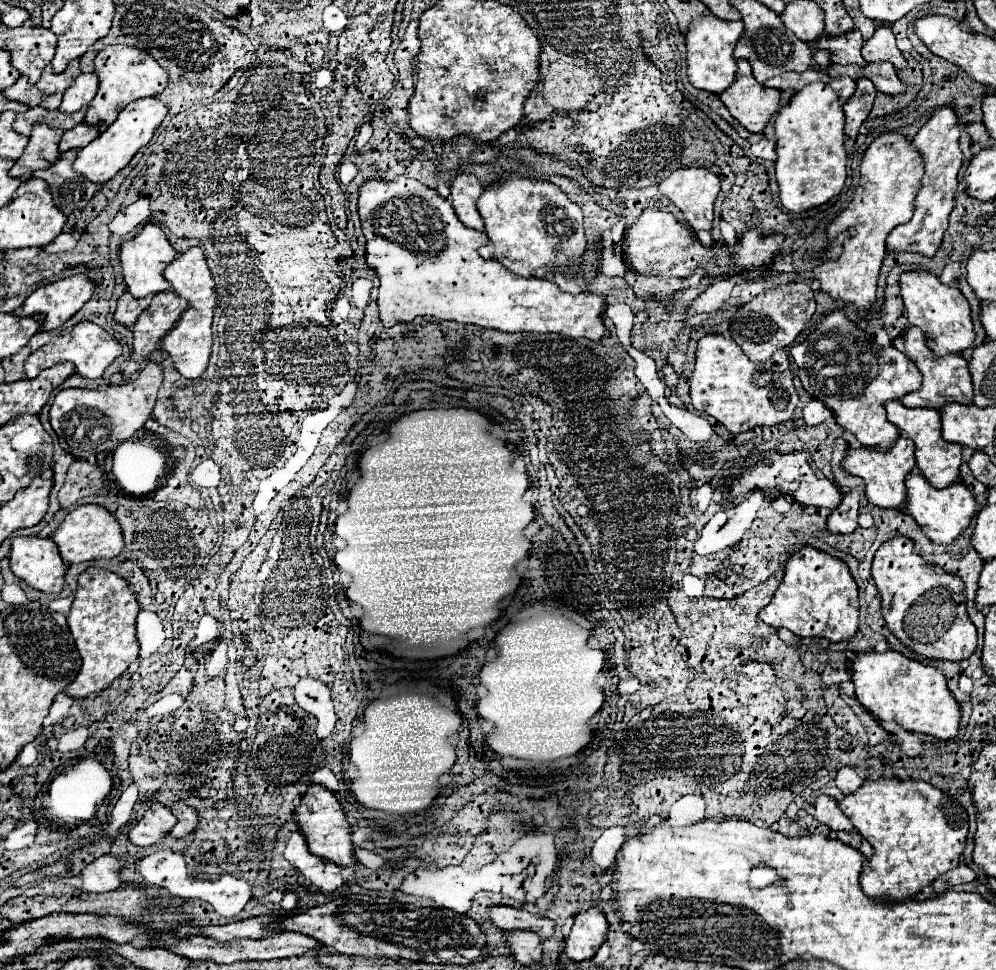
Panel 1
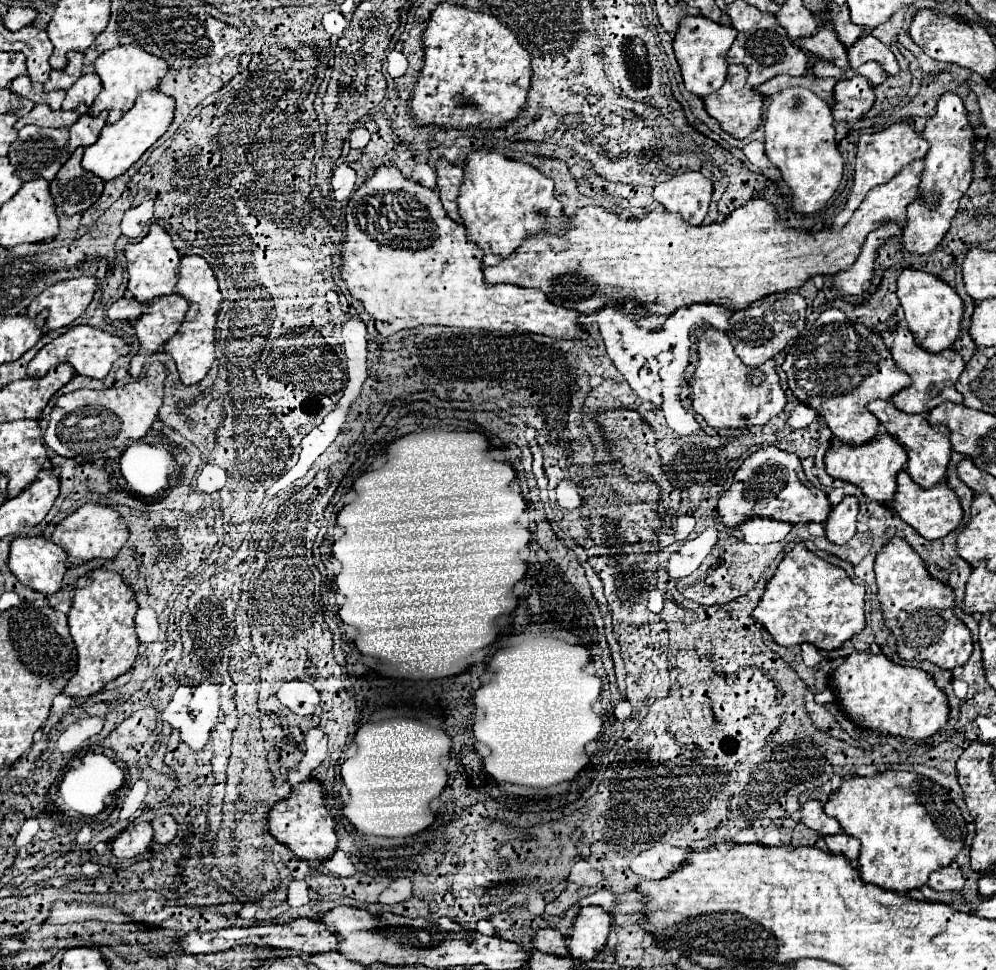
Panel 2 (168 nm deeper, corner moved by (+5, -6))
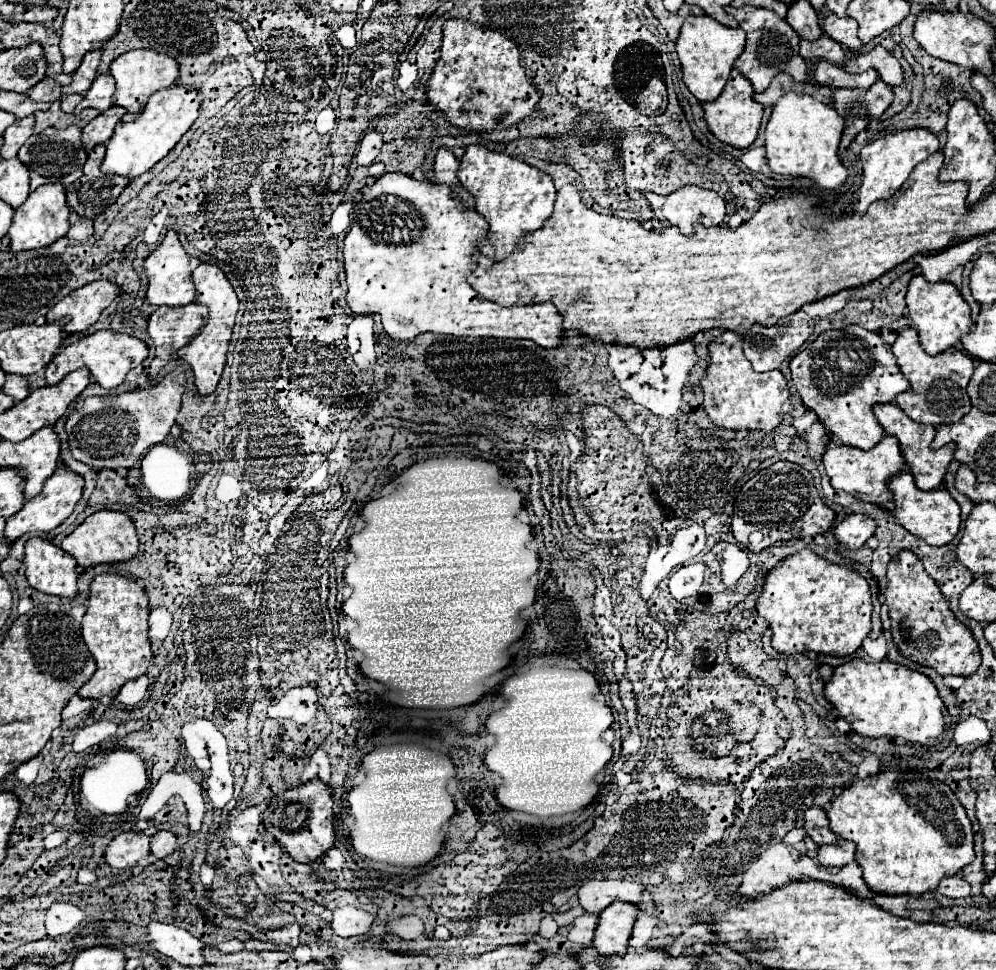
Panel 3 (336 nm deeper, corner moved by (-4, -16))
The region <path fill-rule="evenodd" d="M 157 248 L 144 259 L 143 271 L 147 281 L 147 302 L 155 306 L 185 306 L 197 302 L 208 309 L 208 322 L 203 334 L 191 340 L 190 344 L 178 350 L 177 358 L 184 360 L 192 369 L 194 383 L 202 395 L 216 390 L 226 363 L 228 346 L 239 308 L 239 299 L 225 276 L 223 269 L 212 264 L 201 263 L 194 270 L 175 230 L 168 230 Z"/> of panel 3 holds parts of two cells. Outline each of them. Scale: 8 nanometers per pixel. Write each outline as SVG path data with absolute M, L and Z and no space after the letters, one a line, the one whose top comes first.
M168 230L157 248L144 259L143 271L147 281L147 302L155 306L185 306L195 301L196 290L192 281L192 268L188 256L175 230Z
M201 263L192 270L192 281L196 290L195 302L208 309L208 322L202 329L201 336L193 338L190 344L178 350L177 358L190 365L199 394L208 395L216 390L217 383L222 376L240 303L223 269L218 266Z

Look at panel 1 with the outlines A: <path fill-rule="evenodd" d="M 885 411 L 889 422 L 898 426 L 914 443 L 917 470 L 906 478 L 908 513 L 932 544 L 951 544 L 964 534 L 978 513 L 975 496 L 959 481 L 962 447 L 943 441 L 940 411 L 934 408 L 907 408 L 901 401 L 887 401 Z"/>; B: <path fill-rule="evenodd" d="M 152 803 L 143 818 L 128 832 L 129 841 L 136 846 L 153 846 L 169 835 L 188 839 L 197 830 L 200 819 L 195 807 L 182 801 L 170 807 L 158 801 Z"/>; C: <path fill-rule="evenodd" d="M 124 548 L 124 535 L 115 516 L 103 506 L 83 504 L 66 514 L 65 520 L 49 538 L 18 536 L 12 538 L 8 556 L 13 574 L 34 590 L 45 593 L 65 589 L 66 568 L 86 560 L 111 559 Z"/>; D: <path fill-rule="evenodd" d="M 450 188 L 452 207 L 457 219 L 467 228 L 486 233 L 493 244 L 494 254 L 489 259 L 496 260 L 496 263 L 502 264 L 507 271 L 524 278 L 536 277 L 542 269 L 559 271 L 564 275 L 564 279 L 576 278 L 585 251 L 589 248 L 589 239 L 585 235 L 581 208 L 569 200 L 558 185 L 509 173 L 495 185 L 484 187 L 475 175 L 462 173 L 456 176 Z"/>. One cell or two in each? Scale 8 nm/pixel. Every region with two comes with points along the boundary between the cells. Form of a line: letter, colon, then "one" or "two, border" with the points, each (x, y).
A: two, border (916, 470), (937, 488), (945, 487), (950, 483), (958, 481)
B: two, border (170, 807), (176, 817), (176, 822), (170, 829), (170, 834)
C: two, border (51, 537), (58, 552), (66, 567)
D: two, border (484, 187), (476, 201), (476, 209), (482, 220), (485, 232)

